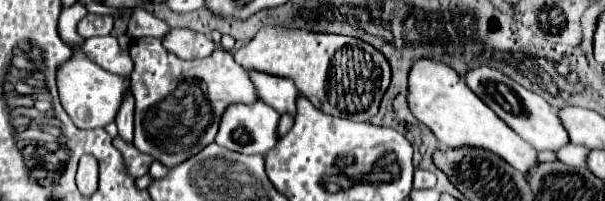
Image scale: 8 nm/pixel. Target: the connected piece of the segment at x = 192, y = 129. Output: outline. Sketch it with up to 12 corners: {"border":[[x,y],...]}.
{"border":[[130,45],[135,147],[179,165],[225,105],[257,101],[233,55]]}

